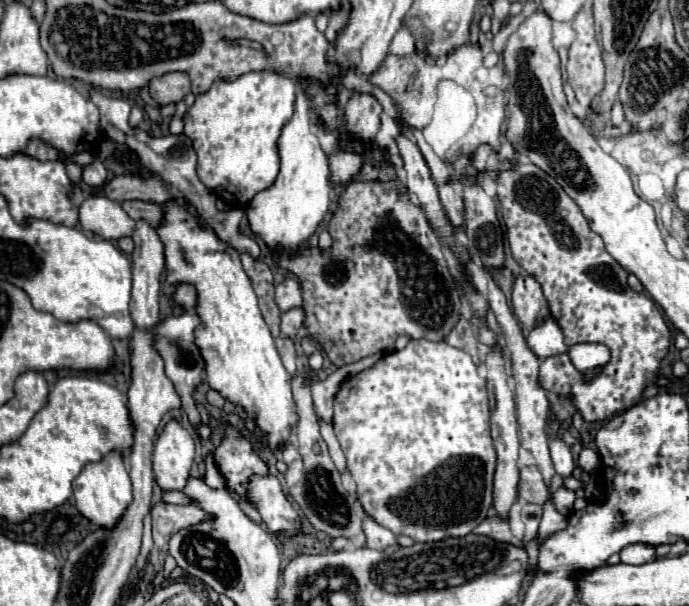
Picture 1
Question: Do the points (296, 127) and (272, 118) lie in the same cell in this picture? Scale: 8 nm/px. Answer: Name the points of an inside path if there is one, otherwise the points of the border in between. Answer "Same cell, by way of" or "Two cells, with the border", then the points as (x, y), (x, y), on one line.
Two cells, with the border (275, 178), (280, 170), (277, 140), (281, 136), (285, 124), (293, 117), (296, 91), (299, 89), (301, 80)

